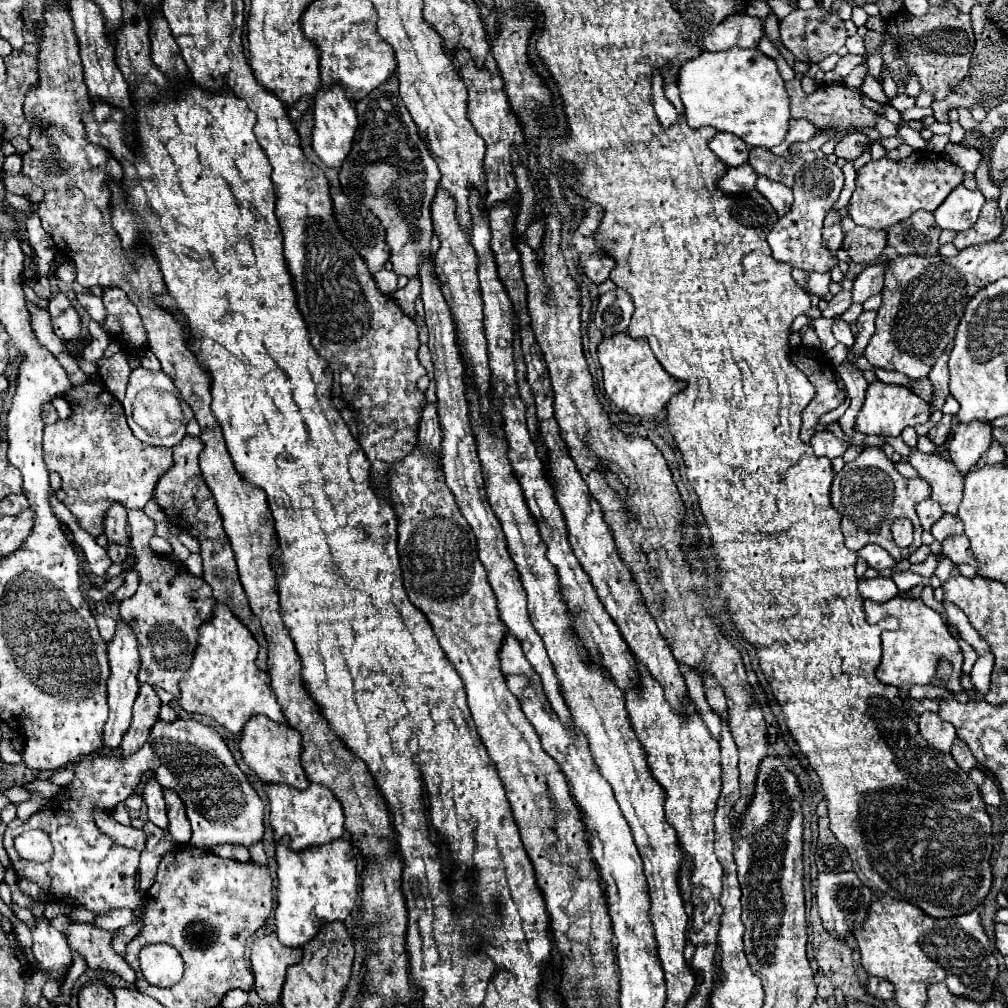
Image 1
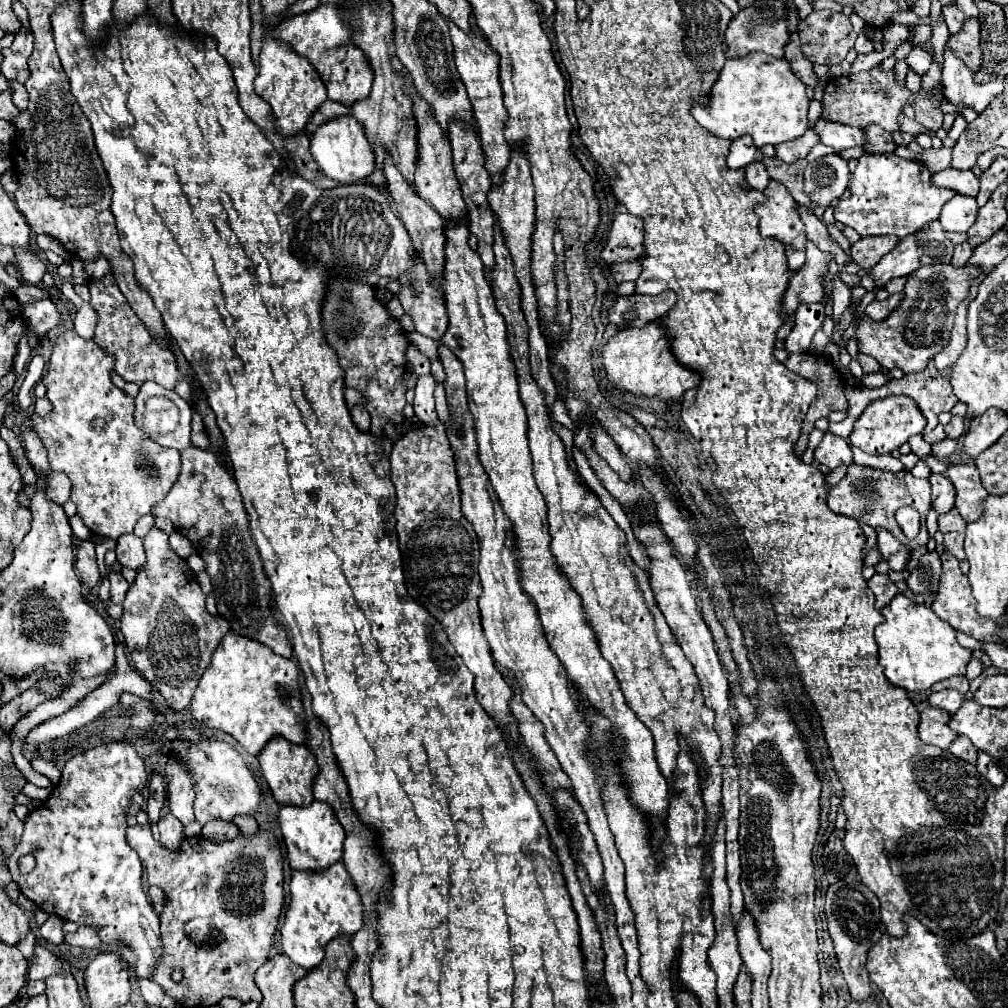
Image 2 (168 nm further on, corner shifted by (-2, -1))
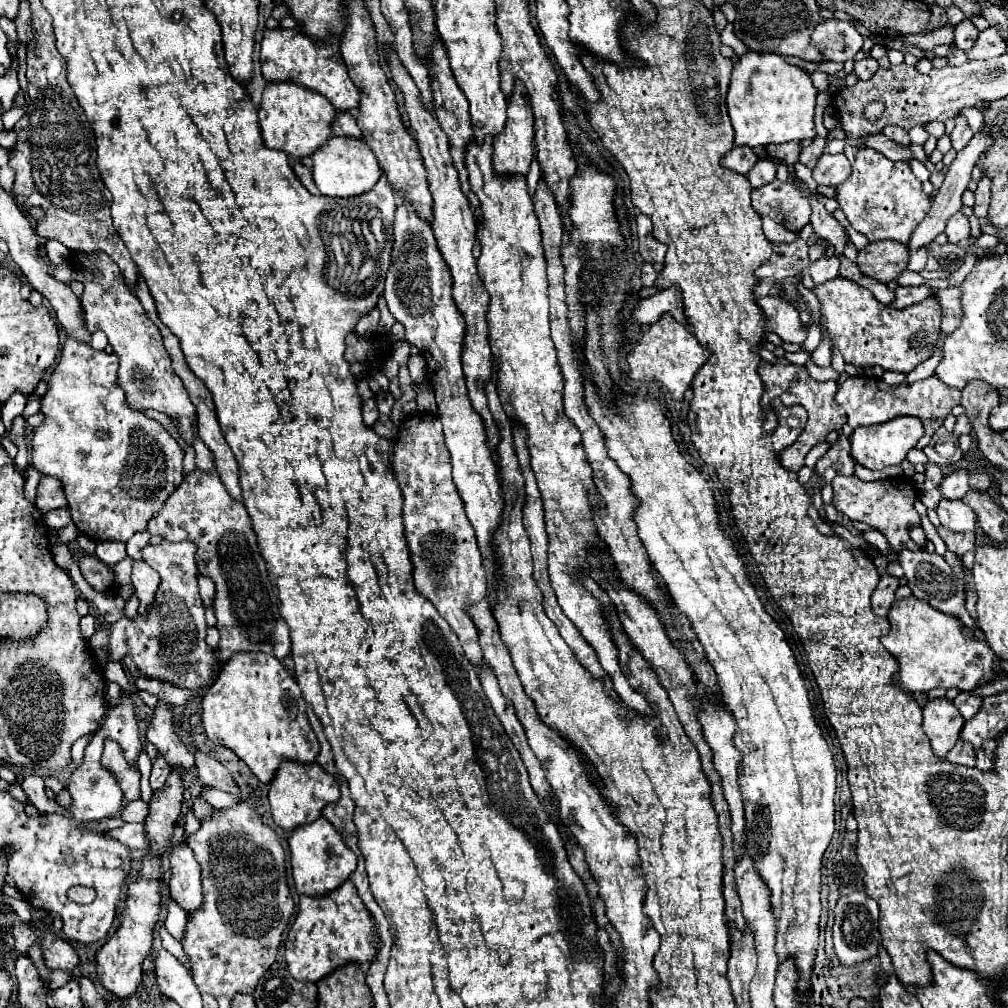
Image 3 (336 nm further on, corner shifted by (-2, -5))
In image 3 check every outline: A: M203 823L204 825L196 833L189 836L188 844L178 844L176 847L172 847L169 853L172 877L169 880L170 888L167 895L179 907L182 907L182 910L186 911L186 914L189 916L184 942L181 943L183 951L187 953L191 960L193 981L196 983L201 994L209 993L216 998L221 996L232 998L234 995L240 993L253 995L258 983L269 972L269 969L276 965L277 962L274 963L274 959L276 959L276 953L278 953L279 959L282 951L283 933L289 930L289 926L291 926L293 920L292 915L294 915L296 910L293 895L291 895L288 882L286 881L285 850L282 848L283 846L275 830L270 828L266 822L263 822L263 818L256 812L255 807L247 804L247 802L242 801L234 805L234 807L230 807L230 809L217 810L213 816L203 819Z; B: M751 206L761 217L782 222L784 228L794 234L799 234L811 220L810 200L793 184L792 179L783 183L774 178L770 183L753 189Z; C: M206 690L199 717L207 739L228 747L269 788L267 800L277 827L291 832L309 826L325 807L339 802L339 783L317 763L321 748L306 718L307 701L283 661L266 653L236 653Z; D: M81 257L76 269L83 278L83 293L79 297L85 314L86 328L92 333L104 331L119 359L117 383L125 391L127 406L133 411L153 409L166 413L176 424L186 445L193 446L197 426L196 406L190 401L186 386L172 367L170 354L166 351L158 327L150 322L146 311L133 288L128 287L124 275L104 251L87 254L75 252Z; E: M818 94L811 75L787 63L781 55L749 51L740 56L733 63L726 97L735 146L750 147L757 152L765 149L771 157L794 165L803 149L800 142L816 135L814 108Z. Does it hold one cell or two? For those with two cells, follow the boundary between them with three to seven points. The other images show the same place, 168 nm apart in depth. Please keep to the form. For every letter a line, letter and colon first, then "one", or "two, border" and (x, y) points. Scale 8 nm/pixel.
A: two, border (188, 844), (188, 848), (200, 868), (203, 896), (200, 908), (188, 915)
B: one
C: two, border (316, 762), (305, 764), (285, 761), (275, 772), (269, 786)
D: one
E: two, border (799, 142), (766, 143), (761, 148)

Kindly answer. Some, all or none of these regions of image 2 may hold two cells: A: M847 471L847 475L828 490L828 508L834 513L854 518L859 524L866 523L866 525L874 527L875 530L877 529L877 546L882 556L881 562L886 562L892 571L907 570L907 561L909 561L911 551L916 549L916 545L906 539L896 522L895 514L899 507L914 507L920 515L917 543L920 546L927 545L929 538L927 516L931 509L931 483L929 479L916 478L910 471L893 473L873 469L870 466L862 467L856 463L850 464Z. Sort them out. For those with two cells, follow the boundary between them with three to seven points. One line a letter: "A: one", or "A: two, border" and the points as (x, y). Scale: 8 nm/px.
A: two, border (876, 528), (878, 526), (885, 528), (910, 551)

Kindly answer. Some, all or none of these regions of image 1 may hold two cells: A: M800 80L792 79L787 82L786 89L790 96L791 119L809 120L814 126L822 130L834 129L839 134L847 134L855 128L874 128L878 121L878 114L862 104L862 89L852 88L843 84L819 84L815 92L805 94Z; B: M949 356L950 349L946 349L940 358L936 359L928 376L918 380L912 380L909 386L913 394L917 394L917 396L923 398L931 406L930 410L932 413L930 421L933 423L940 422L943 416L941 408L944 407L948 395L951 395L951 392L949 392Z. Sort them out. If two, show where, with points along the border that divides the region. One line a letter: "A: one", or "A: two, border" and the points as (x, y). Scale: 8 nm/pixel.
A: one
B: two, border (927, 376), (932, 385), (932, 412)

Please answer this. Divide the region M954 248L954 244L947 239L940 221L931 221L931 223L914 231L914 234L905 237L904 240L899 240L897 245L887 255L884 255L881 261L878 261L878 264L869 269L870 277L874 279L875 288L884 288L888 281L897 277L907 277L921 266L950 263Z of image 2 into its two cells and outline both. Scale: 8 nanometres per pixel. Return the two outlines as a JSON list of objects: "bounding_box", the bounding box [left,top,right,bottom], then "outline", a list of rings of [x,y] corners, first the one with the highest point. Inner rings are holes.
[{"bounding_box":[913,221,954,266],"outline":[[[940,221],[923,225],[913,236],[918,246],[921,266],[950,263],[954,254],[954,244],[947,239]]]},{"bounding_box":[870,234,921,288],"outline":[[[913,234],[899,240],[887,255],[870,270],[875,288],[884,288],[888,281],[897,277],[907,277],[921,267],[918,246]]]}]

